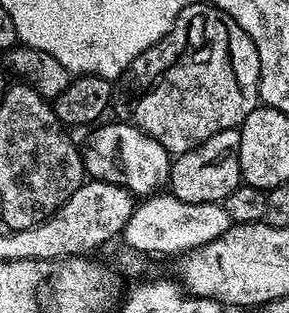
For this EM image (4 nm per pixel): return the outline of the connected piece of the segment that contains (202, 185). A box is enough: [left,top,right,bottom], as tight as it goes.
[167,129,242,203]

